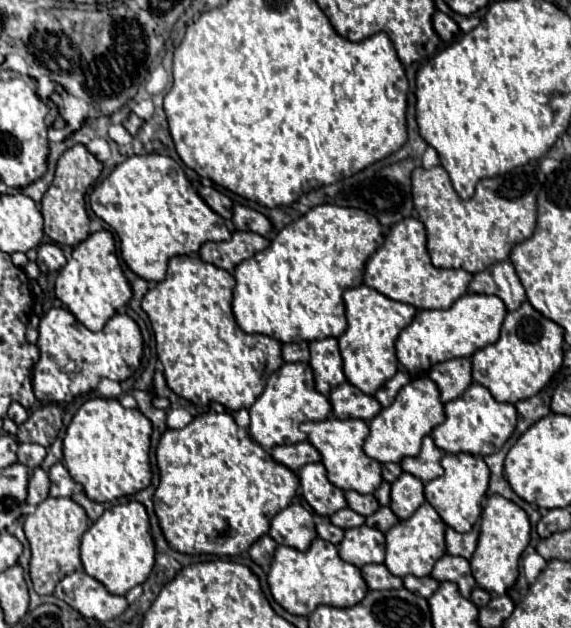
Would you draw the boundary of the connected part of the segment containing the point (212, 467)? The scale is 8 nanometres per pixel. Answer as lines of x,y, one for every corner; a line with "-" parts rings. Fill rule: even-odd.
212,411
201,413
195,416
195,419
183,427
183,429
167,429
163,435
161,435
161,441
157,445
157,465
159,465
159,473
161,473
161,483
155,491
155,497
153,497
153,505
155,505
155,513
159,517
159,523
161,523
161,529
163,529
163,535
165,539
169,541
169,545
175,549
175,551
181,551
181,553
189,553
189,555
201,555
201,553
207,553
207,555
239,555
243,551
247,551
259,537
263,537
265,533
269,533
269,525
271,525
271,519
281,511
285,509
291,499
295,497
297,493
297,487
299,487
299,477
297,473
293,473
289,467
277,463
269,451
265,451
259,443
255,443
249,435
247,429
241,429
235,419
231,417
231,413
217,413

